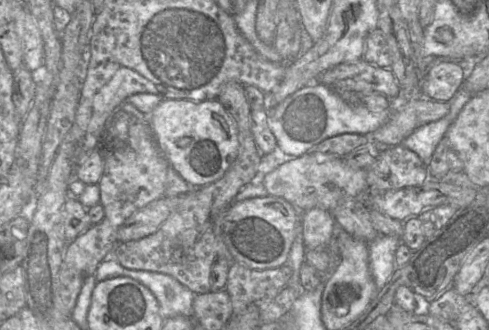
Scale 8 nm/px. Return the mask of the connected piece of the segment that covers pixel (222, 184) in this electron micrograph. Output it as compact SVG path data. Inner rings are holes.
M238 82L226 83L217 100L234 118L238 127L239 150L230 168L218 180L179 195L179 205L154 233L137 240L118 243L113 250L114 258L123 267L170 275L195 294L211 292L211 268L217 258L214 250L217 216L226 210L225 207L245 185L252 182L263 155L251 132L251 109L244 86Z

